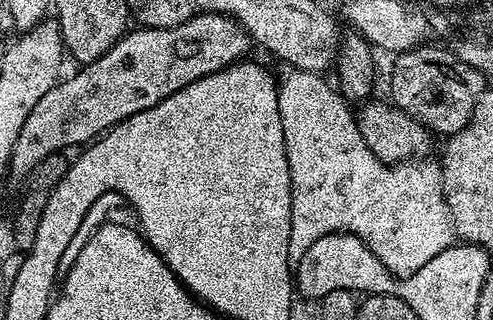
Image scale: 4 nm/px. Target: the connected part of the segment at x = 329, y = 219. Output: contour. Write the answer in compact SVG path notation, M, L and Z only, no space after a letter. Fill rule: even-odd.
M279 85L280 124L284 124L284 148L292 188L292 228L288 256L296 264L320 236L354 234L395 276L415 274L432 256L440 256L455 245L454 224L442 195L439 165L430 160L413 164L387 164L372 156L372 148L360 136L355 111L346 107L347 99L330 86Z

